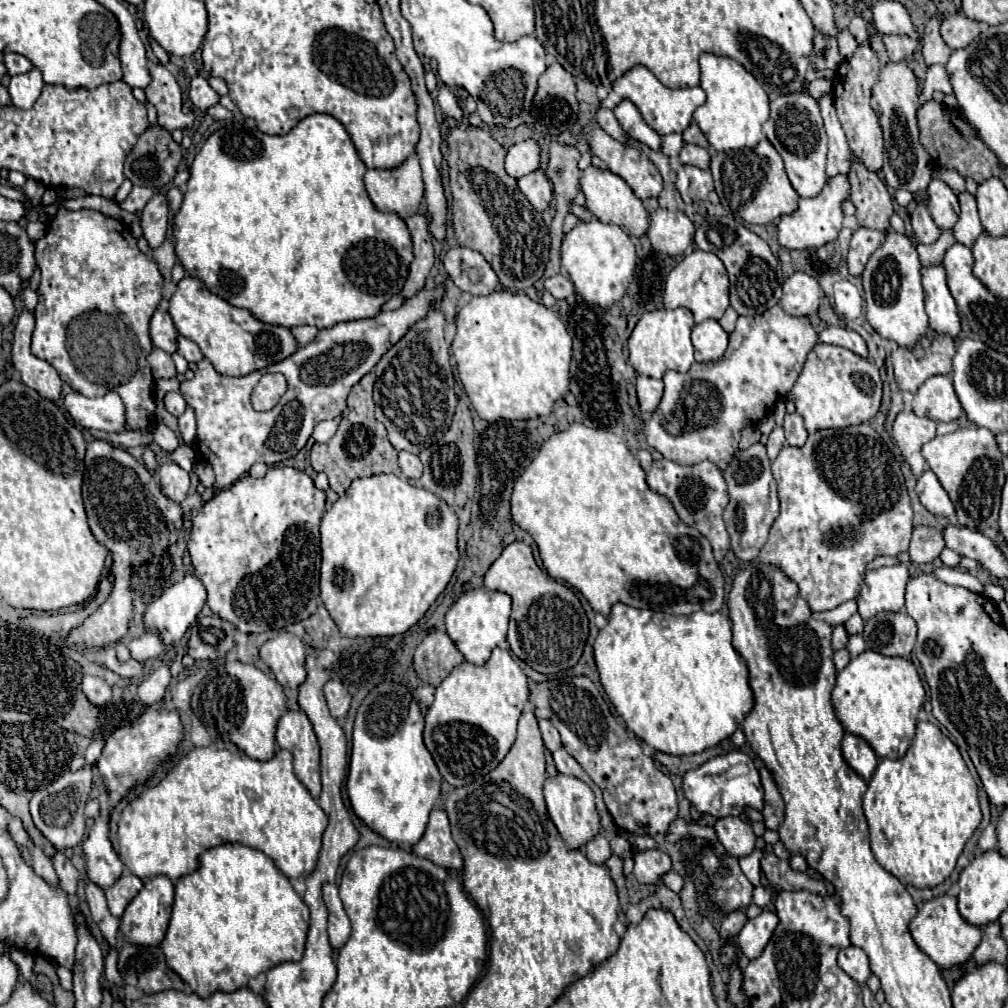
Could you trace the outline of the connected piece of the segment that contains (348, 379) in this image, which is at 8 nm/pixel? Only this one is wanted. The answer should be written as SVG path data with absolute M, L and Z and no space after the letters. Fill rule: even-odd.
M438 279L434 287L424 287L414 297L406 299L400 309L382 311L372 319L346 321L330 329L322 329L312 343L298 347L296 353L284 361L252 371L244 377L220 375L208 359L202 359L194 377L180 383L180 393L196 411L198 431L194 445L214 467L214 487L230 487L248 473L256 461L272 465L294 457L310 439L316 423L342 415L350 389L376 367L380 357L396 345L416 321L428 317L432 307L440 305L444 291L444 279ZM266 371L282 373L288 381L288 391L272 411L258 413L250 405L250 393Z

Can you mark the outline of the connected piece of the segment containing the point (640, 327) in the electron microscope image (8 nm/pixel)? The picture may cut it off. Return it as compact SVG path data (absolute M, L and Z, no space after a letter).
M684 307L680 309L658 309L646 313L634 327L630 339L628 339L628 349L630 349L630 363L636 369L638 375L662 379L662 375L668 369L674 371L688 371L690 365L694 363L694 347L690 341L690 331L694 327L692 313Z

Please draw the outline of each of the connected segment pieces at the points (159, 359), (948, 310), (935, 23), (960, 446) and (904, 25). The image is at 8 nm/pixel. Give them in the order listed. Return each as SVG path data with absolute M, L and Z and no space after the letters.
M154 349L150 355L148 355L148 365L152 369L152 375L158 377L158 379L172 379L176 377L176 367L174 367L174 361L172 357L162 351L162 349Z
M930 265L920 269L924 285L926 313L930 317L930 327L934 331L944 331L956 339L960 333L960 317L956 301L952 299L946 285L946 269L942 265Z
M940 15L930 17L930 21L926 23L924 29L924 37L922 37L922 55L926 65L934 65L934 63L946 63L952 55L952 49L946 45L946 41L940 35Z
M960 427L954 433L928 441L922 447L922 455L928 461L928 467L940 479L948 497L952 499L960 525L982 531L998 523L1000 491L1006 475L992 431L984 427Z
M876 1L872 5L872 17L874 25L884 35L900 35L910 37L914 41L920 41L918 29L910 19L910 13L906 7L898 1Z

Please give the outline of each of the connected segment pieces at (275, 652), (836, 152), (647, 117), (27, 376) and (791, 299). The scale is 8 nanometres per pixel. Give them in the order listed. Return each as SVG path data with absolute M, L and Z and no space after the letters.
M280 631L260 647L260 659L270 667L282 687L296 689L306 679L306 647L300 637Z
M830 93L818 97L818 107L824 119L824 127L828 133L828 165L826 173L828 177L838 175L838 173L848 173L848 157L850 157L850 147L848 139L844 135L844 129L836 117L834 109L834 99Z
M638 65L632 71L628 71L626 75L622 75L610 95L602 101L602 105L606 109L614 109L616 103L620 103L622 99L630 99L642 113L642 119L658 133L658 135L670 135L670 133L682 133L690 121L692 115L696 111L696 107L700 107L706 101L706 93L700 87L688 87L688 89L668 89L664 87L646 67Z
M24 309L18 315L16 331L14 331L14 341L12 341L12 363L14 369L18 371L20 379L32 387L40 397L48 401L58 401L60 391L62 391L62 379L54 371L54 367L48 361L38 359L30 351L30 337L36 325L36 317L32 311Z
M798 271L782 285L780 305L788 315L812 315L820 305L820 285L814 277Z

